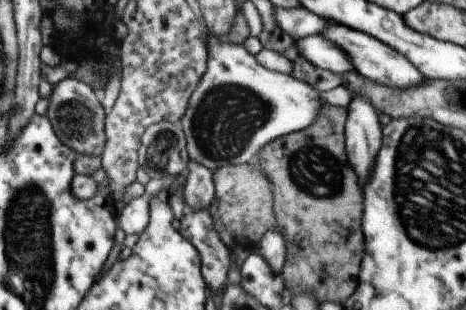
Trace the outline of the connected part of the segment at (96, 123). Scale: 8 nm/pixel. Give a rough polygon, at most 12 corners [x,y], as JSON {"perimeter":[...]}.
{"perimeter":[[67,77],[46,116],[78,155],[101,158],[107,117],[101,95]]}

